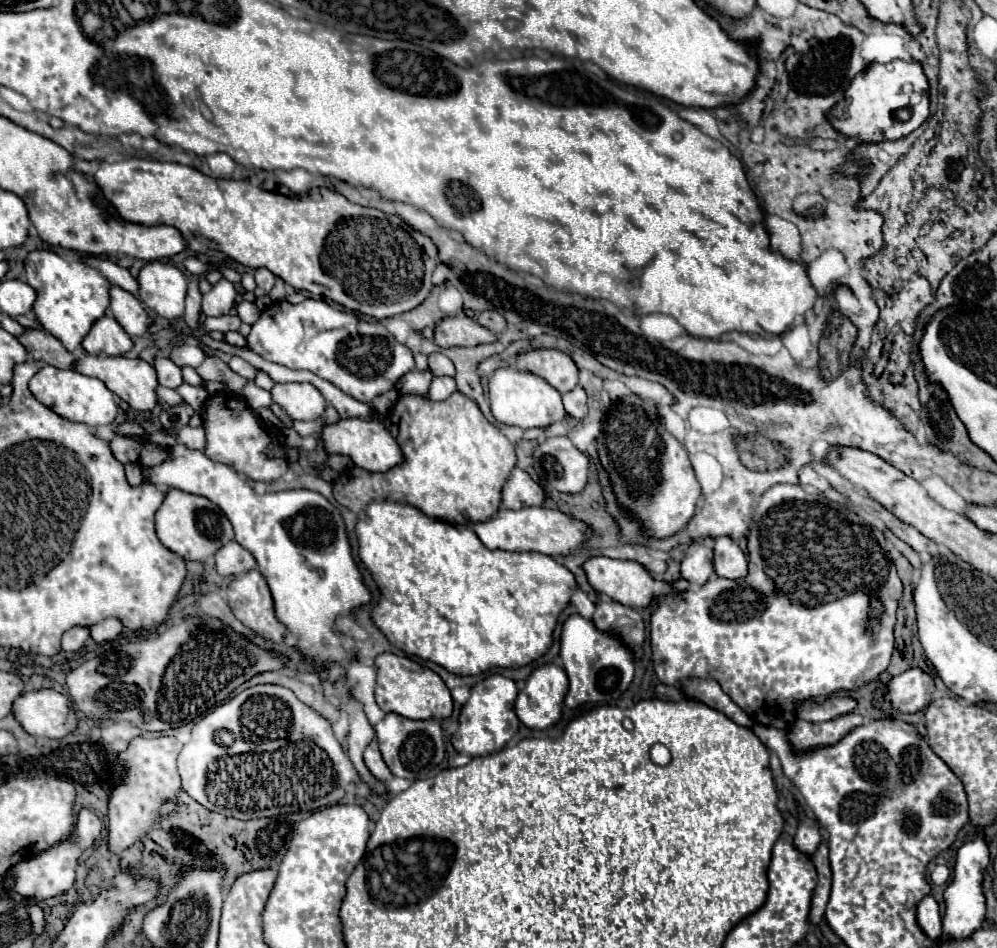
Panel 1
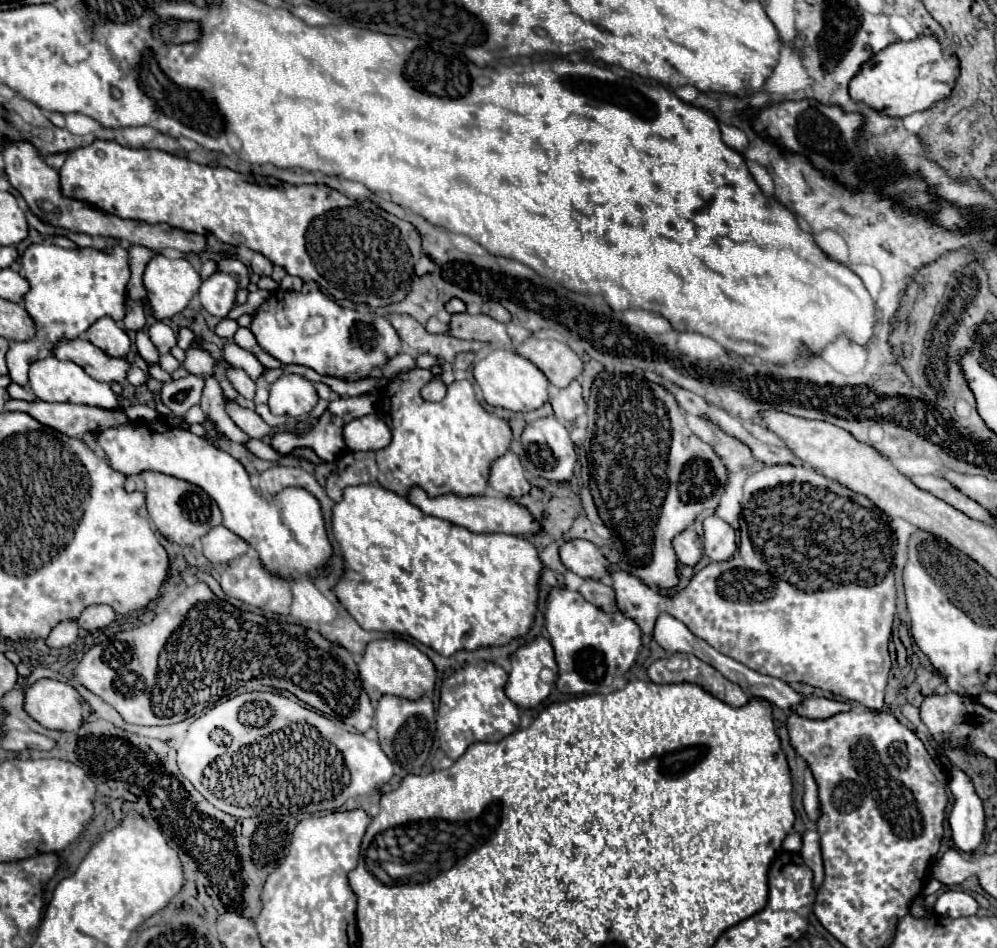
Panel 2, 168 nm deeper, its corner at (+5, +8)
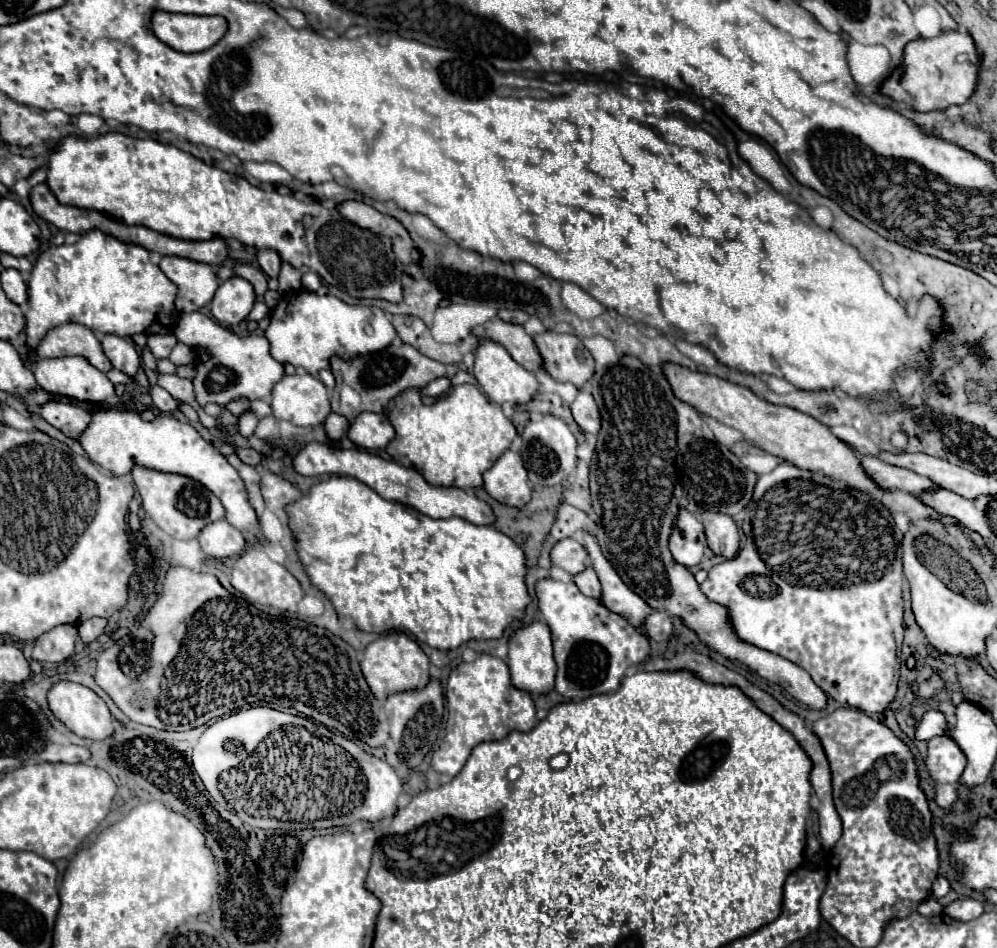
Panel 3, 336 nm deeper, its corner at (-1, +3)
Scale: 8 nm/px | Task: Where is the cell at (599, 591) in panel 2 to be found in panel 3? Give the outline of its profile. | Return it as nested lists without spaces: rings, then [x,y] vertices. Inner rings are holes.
[[[587,565],[581,573],[573,575],[573,581],[583,591],[583,595],[589,595],[589,597],[595,597],[595,599],[601,597],[601,583],[599,583],[597,573],[591,565]]]

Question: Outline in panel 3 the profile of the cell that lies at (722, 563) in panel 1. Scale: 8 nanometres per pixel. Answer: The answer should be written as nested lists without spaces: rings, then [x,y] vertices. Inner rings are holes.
[[[703,511],[701,521],[705,525],[709,549],[715,555],[721,555],[727,559],[735,557],[735,553],[739,551],[739,531],[735,521],[729,515],[713,513],[713,511]]]

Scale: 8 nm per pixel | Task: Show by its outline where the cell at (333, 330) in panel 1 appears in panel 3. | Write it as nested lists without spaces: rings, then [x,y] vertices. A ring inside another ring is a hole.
[[[297,291],[285,295],[273,309],[265,337],[271,343],[273,359],[303,367],[317,377],[321,369],[327,369],[327,359],[331,359],[331,355],[365,355],[367,351],[381,351],[397,337],[397,331],[379,307],[347,305],[335,295]]]

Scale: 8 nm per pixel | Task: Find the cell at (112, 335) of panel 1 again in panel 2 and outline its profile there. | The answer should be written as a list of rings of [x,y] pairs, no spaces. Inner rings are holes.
[[[109,316],[99,318],[81,338],[85,338],[87,342],[101,348],[105,354],[115,356],[115,358],[127,356],[129,346],[131,346],[127,332]]]

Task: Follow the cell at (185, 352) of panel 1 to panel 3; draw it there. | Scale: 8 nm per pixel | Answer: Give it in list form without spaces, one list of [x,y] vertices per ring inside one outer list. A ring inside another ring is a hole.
[[[149,335],[147,337],[147,347],[151,349],[151,353],[157,357],[157,359],[163,359],[163,357],[169,357],[171,349],[175,347],[177,339],[175,335]]]

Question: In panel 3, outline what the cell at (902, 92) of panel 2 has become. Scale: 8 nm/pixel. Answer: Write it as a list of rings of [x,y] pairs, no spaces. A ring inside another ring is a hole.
[[[945,31],[933,39],[915,39],[907,45],[903,59],[903,75],[899,85],[887,81],[883,93],[895,101],[911,103],[917,111],[935,111],[949,105],[963,105],[977,87],[981,59],[977,55],[975,41],[969,33]]]

